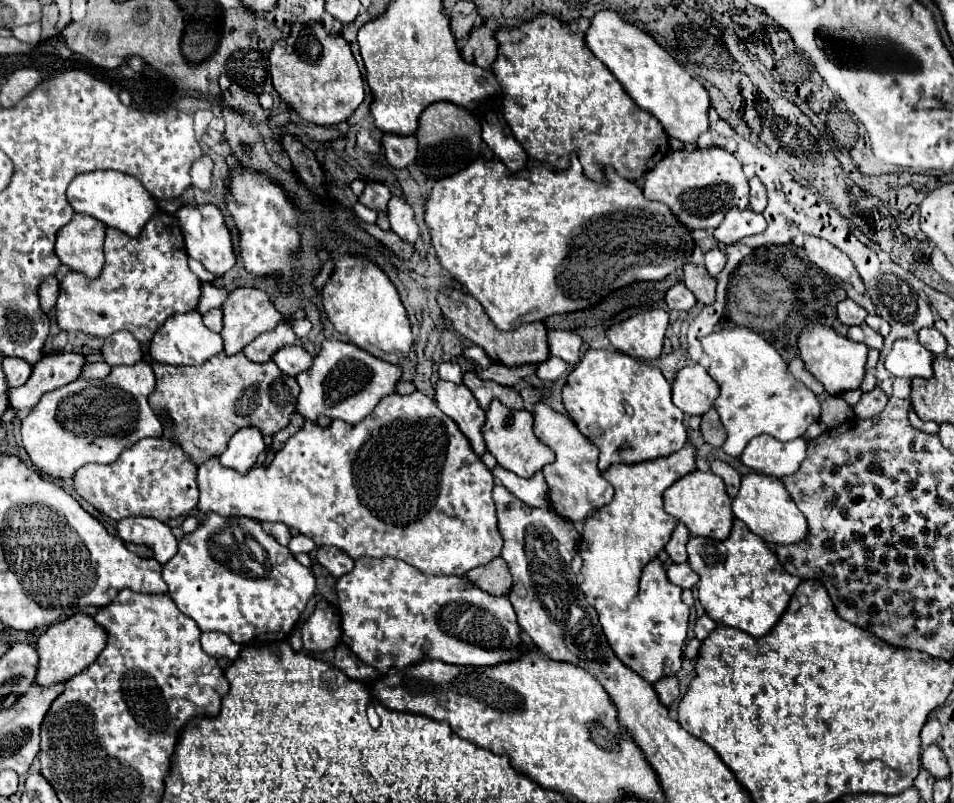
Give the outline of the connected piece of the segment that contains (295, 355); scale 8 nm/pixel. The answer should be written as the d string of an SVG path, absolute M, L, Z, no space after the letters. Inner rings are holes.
M284 346L280 348L272 360L278 364L278 368L282 372L286 372L288 376L298 376L300 372L304 372L306 368L310 368L312 364L312 356L302 348L302 346Z

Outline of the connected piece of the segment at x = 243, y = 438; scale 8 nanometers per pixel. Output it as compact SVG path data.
M254 426L242 428L230 438L226 452L220 456L220 462L226 468L248 472L254 466L258 454L264 450L266 450L266 444L260 430Z

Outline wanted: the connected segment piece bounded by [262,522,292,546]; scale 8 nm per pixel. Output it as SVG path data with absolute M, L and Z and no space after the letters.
M262 522L264 530L270 532L282 546L286 546L290 542L290 528L286 524L280 524L280 522Z

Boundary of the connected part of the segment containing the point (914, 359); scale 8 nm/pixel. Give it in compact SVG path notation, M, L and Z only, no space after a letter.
M896 340L886 356L888 372L902 378L930 378L934 374L932 362L934 354L914 340Z

